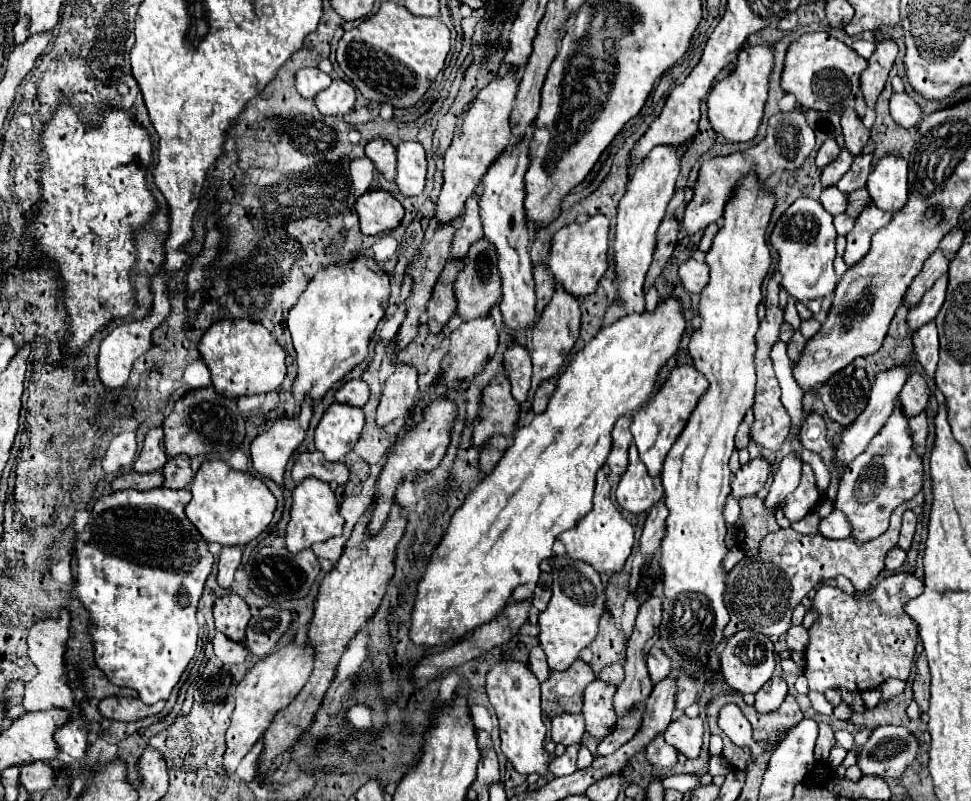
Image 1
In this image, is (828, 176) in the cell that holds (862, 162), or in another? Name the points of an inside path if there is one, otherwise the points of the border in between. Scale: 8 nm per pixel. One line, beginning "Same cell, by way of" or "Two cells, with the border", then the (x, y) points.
Two cells, with the border (836, 184), (850, 170), (850, 167), (854, 162), (855, 156)

